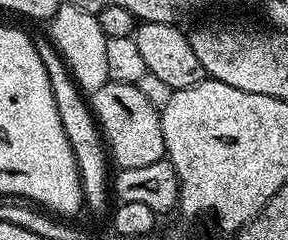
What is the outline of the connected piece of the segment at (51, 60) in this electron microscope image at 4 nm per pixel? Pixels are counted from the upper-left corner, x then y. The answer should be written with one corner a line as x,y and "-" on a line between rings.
43,36
34,37
35,49
49,74
49,86
53,86
53,102
57,102
57,114
61,114
61,126
65,126
65,138
69,138
69,146
73,150
73,158
77,162
77,170
83,187
83,202
86,211
103,212
107,208
107,192
109,196
109,153
95,113
92,112
88,97
80,91
79,86
68,68
67,61
60,55
60,50
50,39

